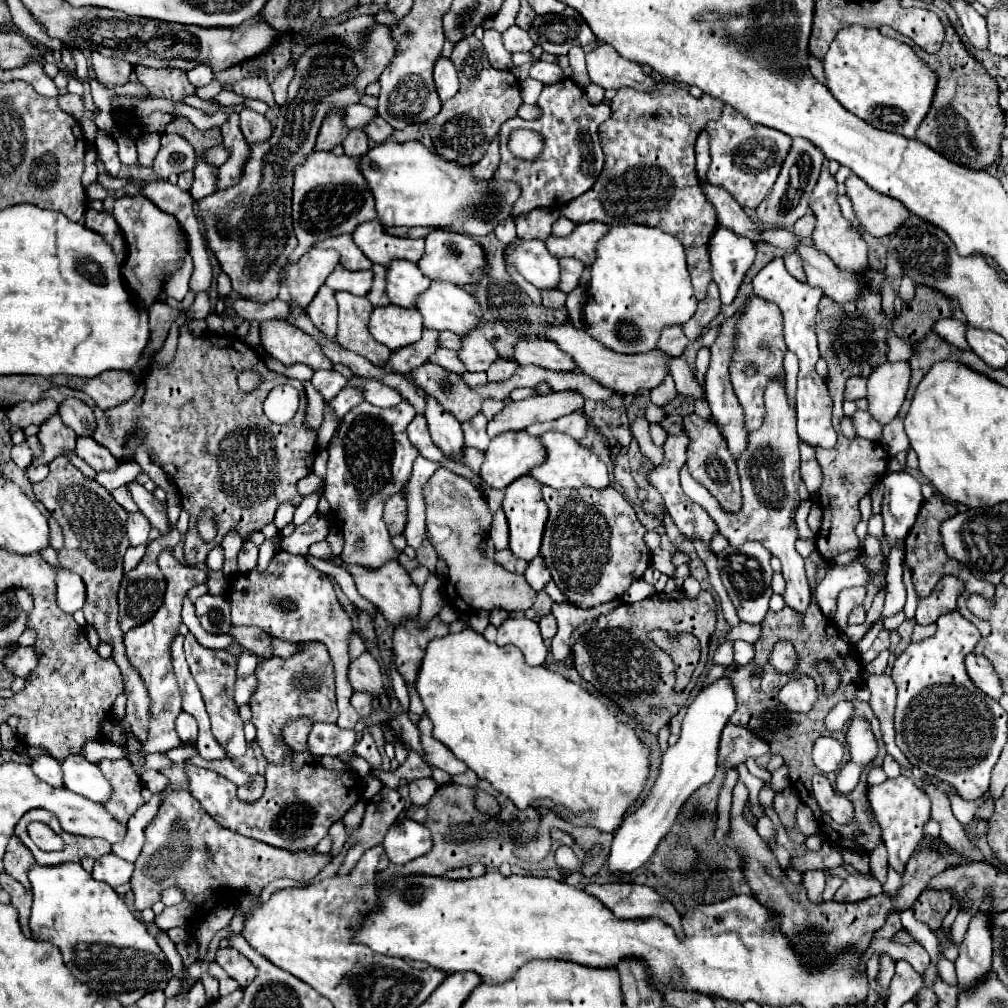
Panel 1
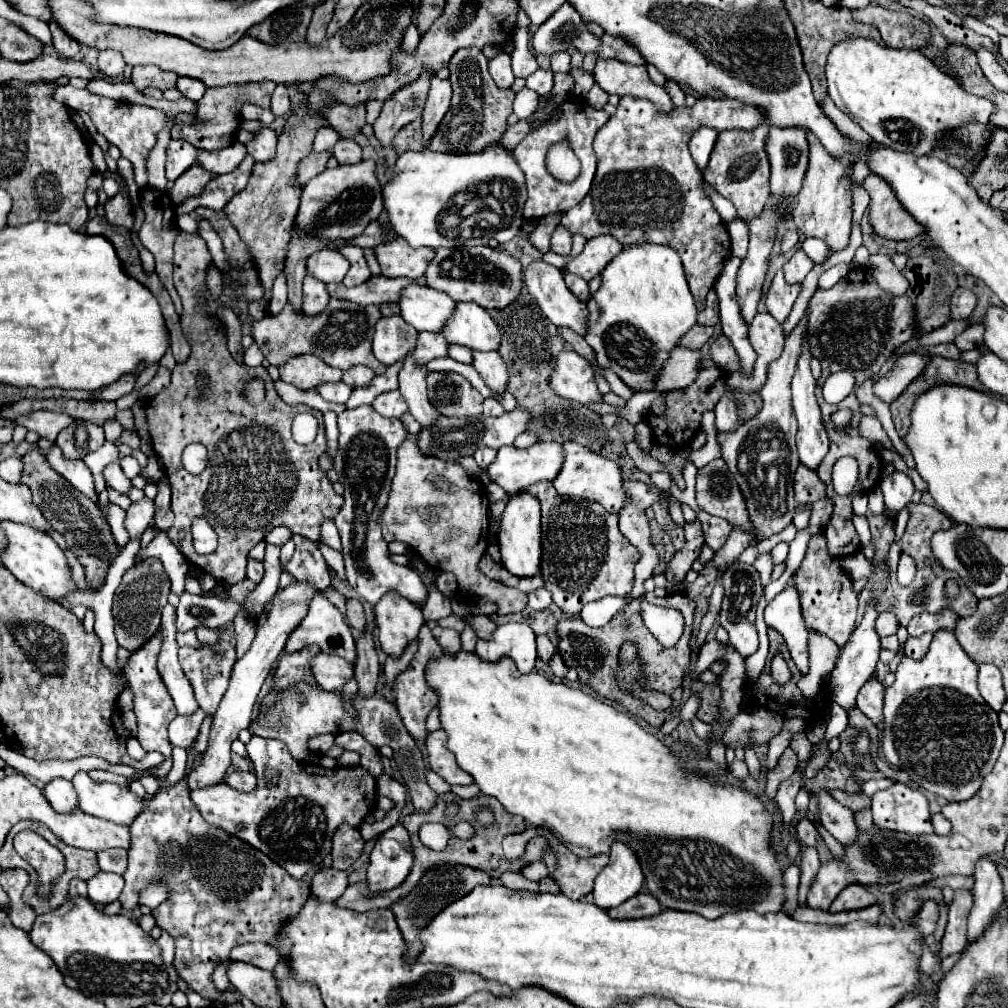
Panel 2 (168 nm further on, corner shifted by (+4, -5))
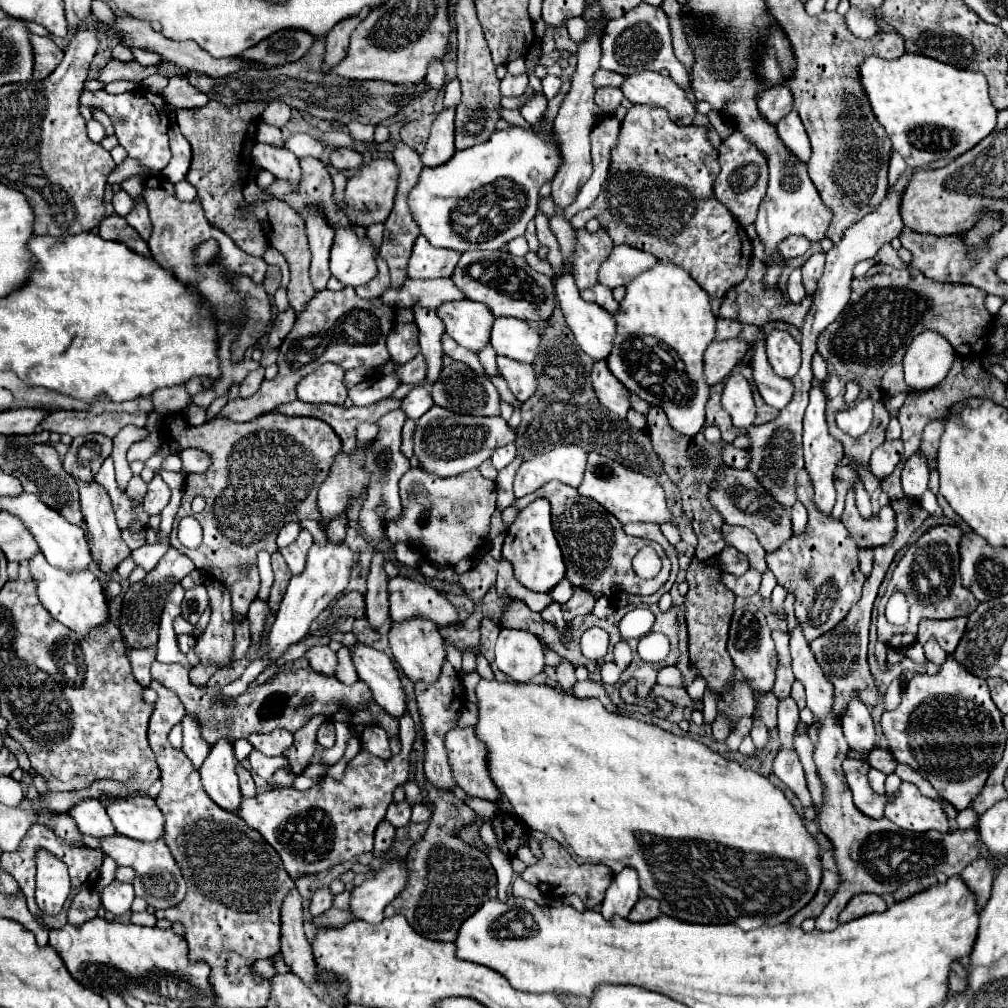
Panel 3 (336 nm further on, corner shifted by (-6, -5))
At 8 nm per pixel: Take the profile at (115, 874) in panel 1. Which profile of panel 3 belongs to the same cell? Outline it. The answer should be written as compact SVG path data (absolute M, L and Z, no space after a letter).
M114 879L100 891L100 897L106 911L112 911L114 915L124 915L134 901L134 887L130 883Z

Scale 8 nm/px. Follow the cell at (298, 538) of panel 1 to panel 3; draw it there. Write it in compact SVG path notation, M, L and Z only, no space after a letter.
M302 529L300 535L298 535L298 539L292 545L280 549L280 553L286 559L292 575L300 575L304 571L304 567L306 567L306 555L308 555L310 547L312 547L312 535L306 529Z

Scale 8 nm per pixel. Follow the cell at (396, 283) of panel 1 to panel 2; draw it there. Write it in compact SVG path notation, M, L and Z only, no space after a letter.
M412 285L402 291L400 309L404 321L414 325L418 331L442 333L456 311L456 301L428 285Z

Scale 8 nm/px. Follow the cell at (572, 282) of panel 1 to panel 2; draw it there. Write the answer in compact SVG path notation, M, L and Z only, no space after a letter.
M568 273L568 275L564 275L564 281L566 281L568 289L570 289L580 301L588 301L588 297L592 297L592 293L590 293L590 289L588 289L588 283L586 283L582 277L578 277L578 275L574 275L574 273Z

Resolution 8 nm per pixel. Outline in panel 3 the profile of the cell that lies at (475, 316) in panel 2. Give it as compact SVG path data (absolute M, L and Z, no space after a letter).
M496 317L490 333L490 345L496 355L504 355L522 363L532 363L538 355L540 337L524 321L514 317Z

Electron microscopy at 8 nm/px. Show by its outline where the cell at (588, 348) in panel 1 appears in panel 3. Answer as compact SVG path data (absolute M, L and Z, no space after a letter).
M742 339L712 341L704 353L704 381L708 387L720 383L730 375L734 365L748 353L748 343Z

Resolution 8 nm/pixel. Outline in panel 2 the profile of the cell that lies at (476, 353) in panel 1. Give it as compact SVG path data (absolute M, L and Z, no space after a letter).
M474 351L474 369L480 373L480 377L484 379L484 383L496 391L496 393L504 393L508 387L508 369L504 359L490 351L490 353L482 353L482 351Z

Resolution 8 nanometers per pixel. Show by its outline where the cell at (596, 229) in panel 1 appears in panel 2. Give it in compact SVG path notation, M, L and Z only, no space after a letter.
M598 235L594 239L588 239L584 251L568 261L566 271L590 281L592 277L600 275L600 271L604 271L604 267L618 255L620 249L624 249L622 243L618 239L612 239L612 235Z

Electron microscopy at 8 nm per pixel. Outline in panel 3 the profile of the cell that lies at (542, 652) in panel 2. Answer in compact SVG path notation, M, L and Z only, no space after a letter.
M562 659L562 661L556 665L556 677L558 677L558 683L562 685L562 689L564 689L564 691L570 691L572 683L576 681L572 663L568 663L566 659Z

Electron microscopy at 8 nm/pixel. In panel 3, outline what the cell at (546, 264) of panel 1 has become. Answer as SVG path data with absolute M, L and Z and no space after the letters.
M564 271L562 275L558 275L554 279L554 291L556 291L556 303L562 309L566 325L574 333L580 349L584 353L588 353L592 359L606 359L610 355L610 347L612 347L612 341L614 341L614 317L606 309L598 307L596 303L584 301L580 297L578 287L576 287L576 283L574 283L574 279L568 271Z

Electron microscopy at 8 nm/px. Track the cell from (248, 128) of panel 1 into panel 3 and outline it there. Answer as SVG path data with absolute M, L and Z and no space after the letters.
M256 143L252 149L252 163L258 165L260 169L274 173L278 179L292 181L292 185L296 185L300 179L298 157L284 147Z

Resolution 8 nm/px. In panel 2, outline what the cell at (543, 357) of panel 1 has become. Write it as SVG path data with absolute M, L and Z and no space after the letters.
M564 351L558 355L554 365L554 373L550 379L550 387L564 395L566 399L586 403L602 403L602 393L596 387L594 371L586 359L582 359L576 351Z

